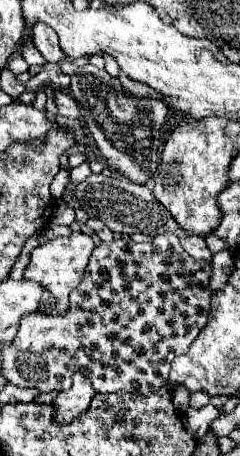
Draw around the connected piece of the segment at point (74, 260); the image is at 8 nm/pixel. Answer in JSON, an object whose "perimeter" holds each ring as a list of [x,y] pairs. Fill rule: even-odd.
{"perimeter":[[[72,233],[68,237],[58,237],[52,241],[46,241],[42,245],[38,245],[32,253],[30,253],[30,263],[24,271],[24,279],[36,281],[38,285],[42,285],[48,293],[52,293],[52,297],[56,299],[56,307],[50,305],[40,305],[40,313],[44,315],[60,315],[68,309],[68,295],[74,289],[74,285],[78,285],[78,281],[82,279],[82,269],[86,267],[86,261],[90,257],[90,253],[94,251],[94,241],[90,235],[84,233]]]}

